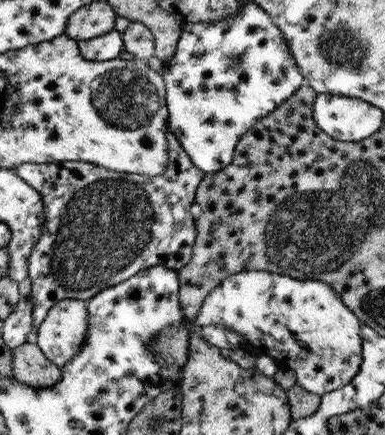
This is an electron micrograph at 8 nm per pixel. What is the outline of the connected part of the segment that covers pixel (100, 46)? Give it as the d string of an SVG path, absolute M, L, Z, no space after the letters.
M113 29L107 34L78 41L79 52L83 58L95 62L105 62L119 57L124 50L122 33Z

